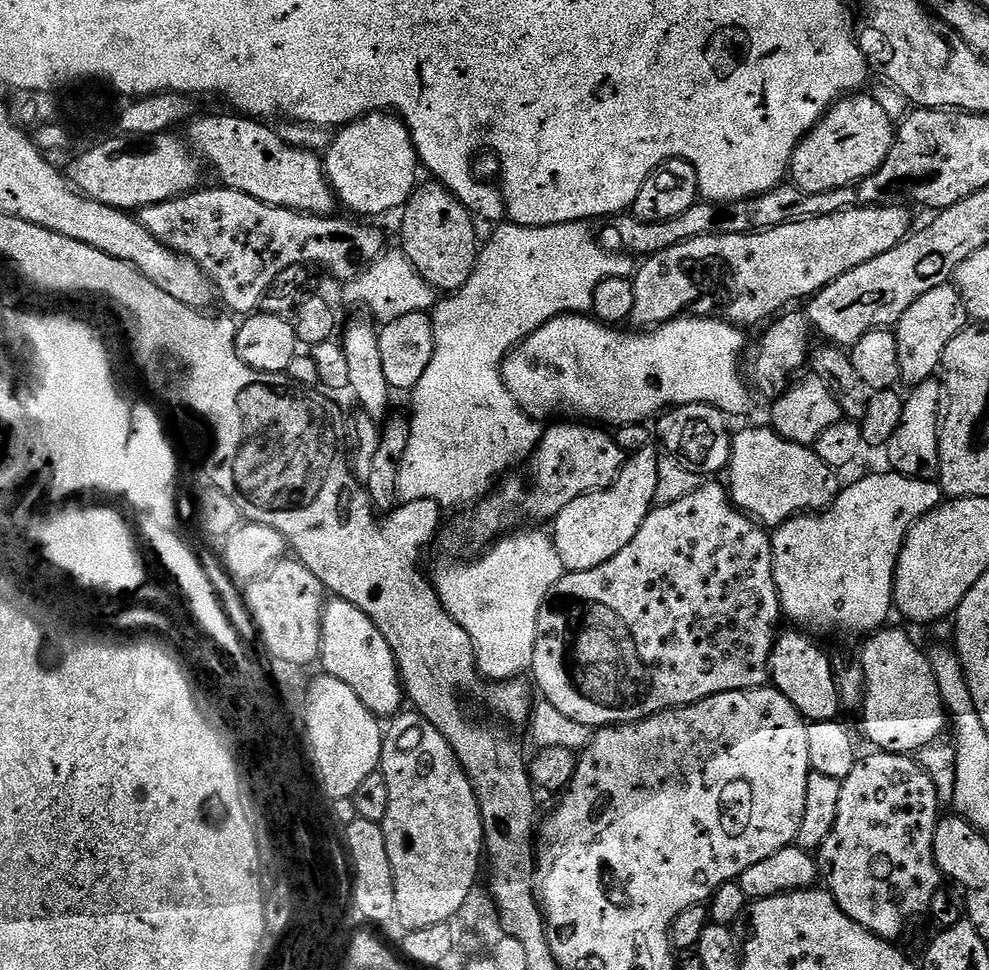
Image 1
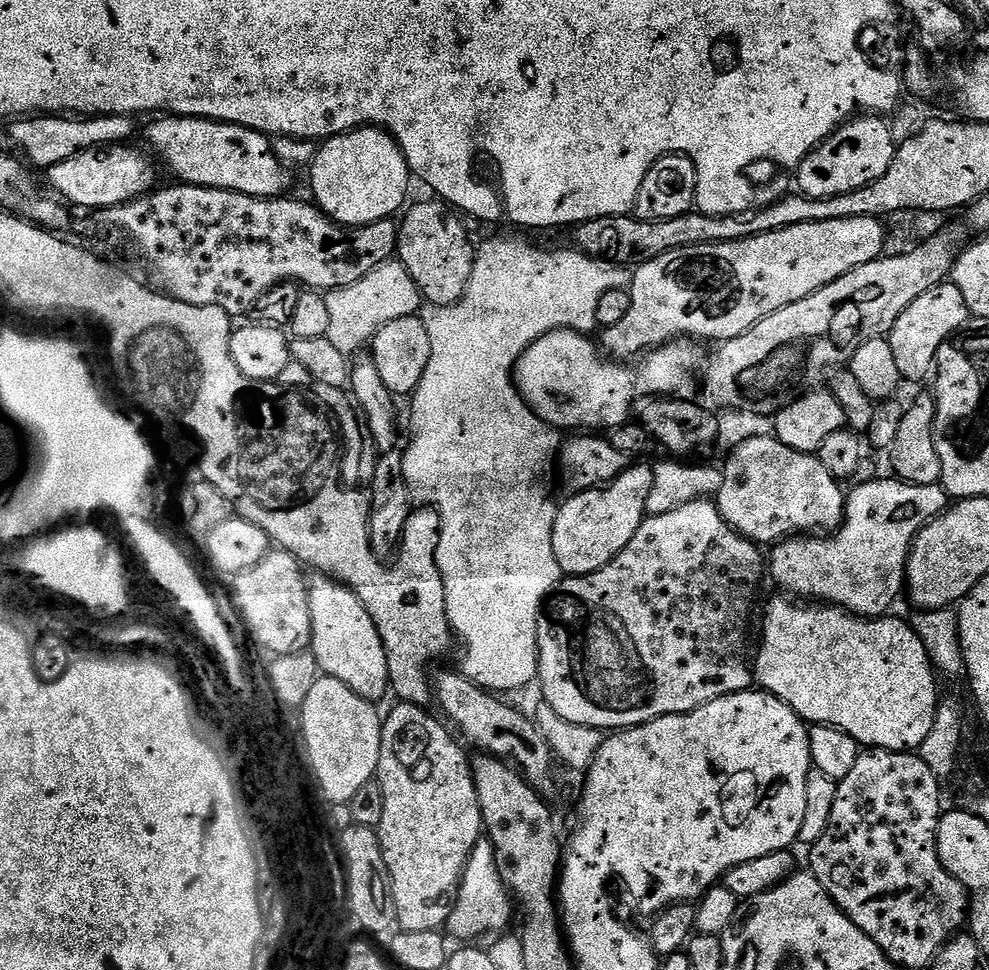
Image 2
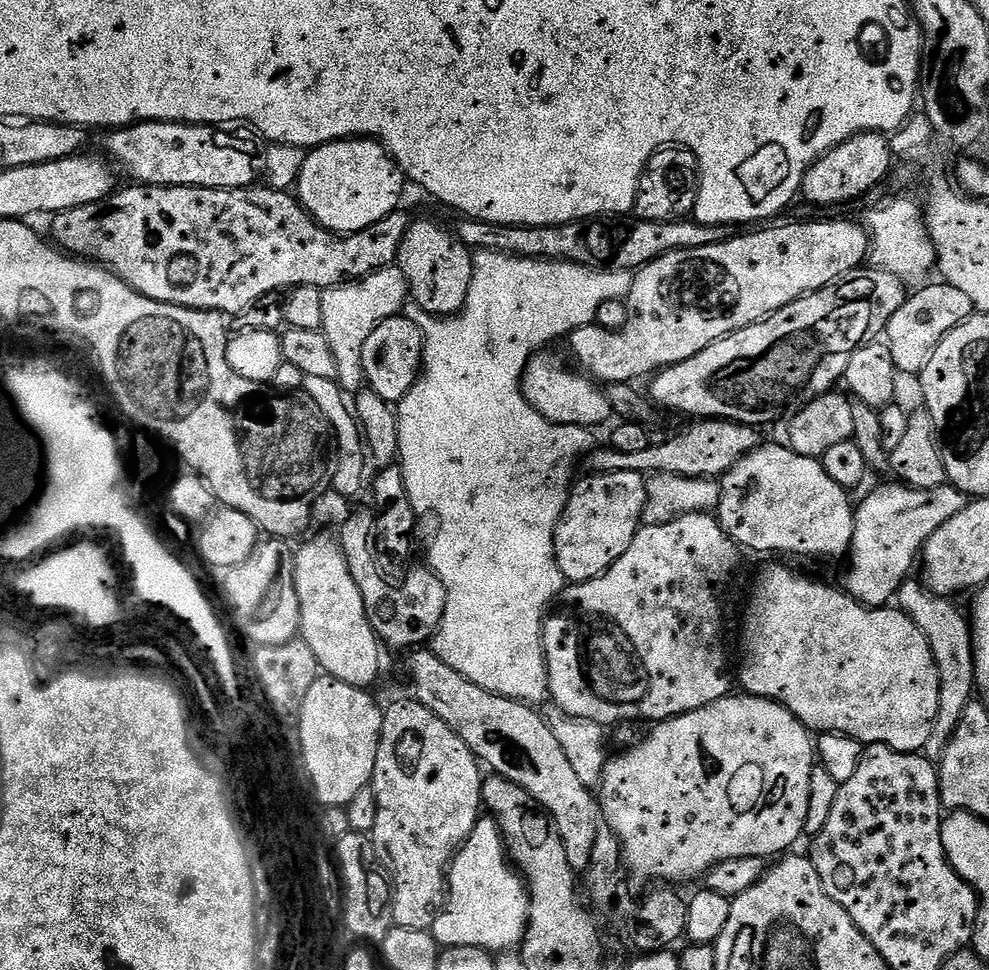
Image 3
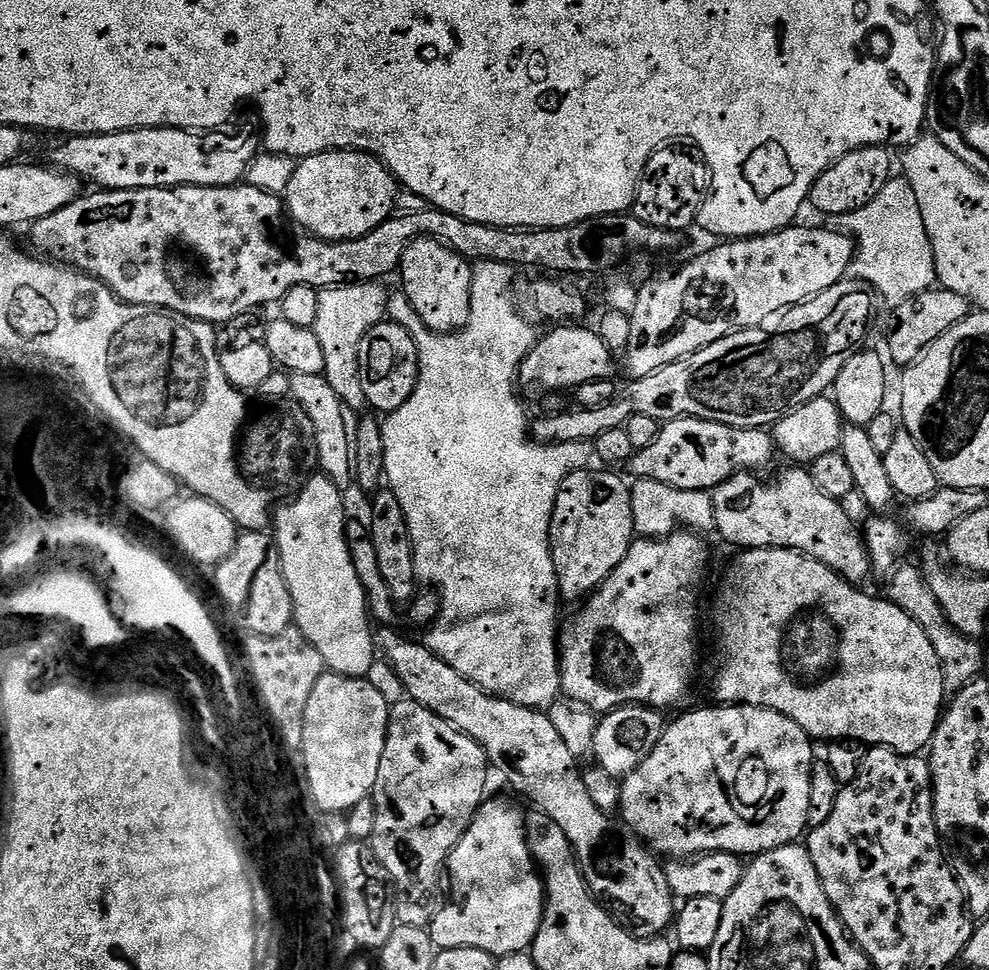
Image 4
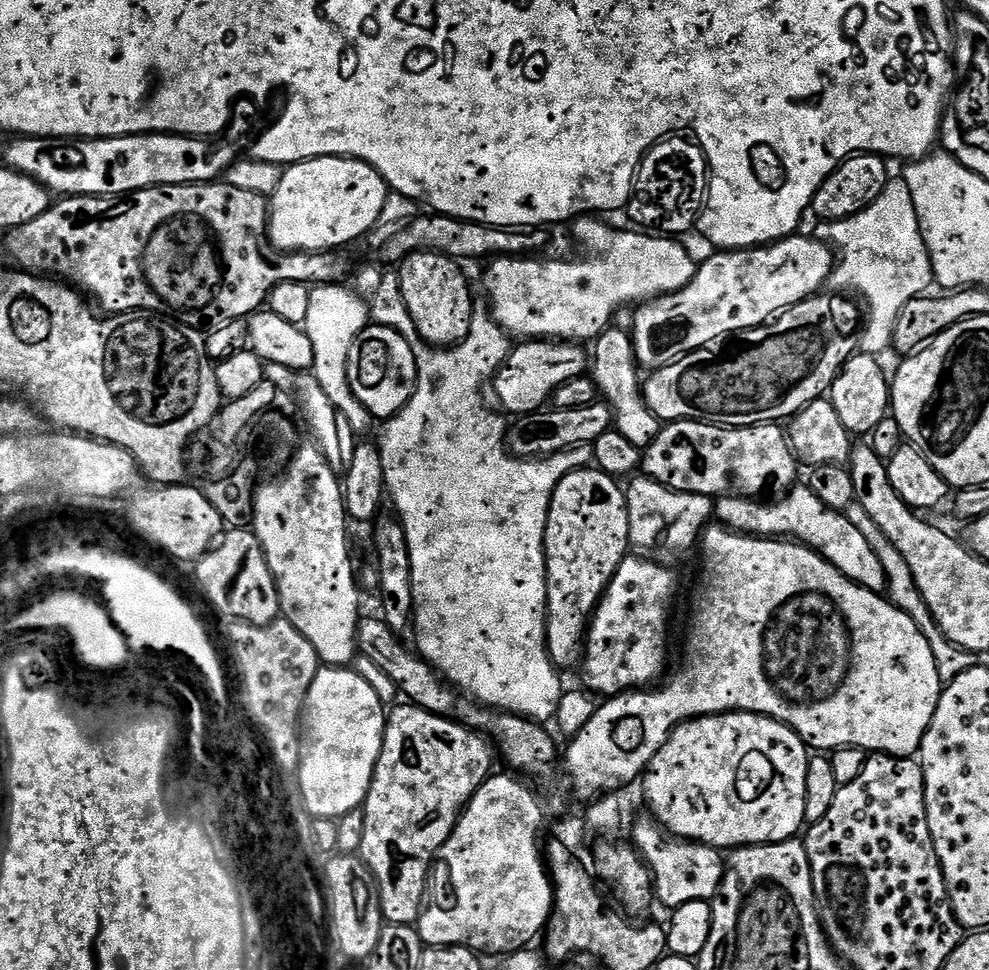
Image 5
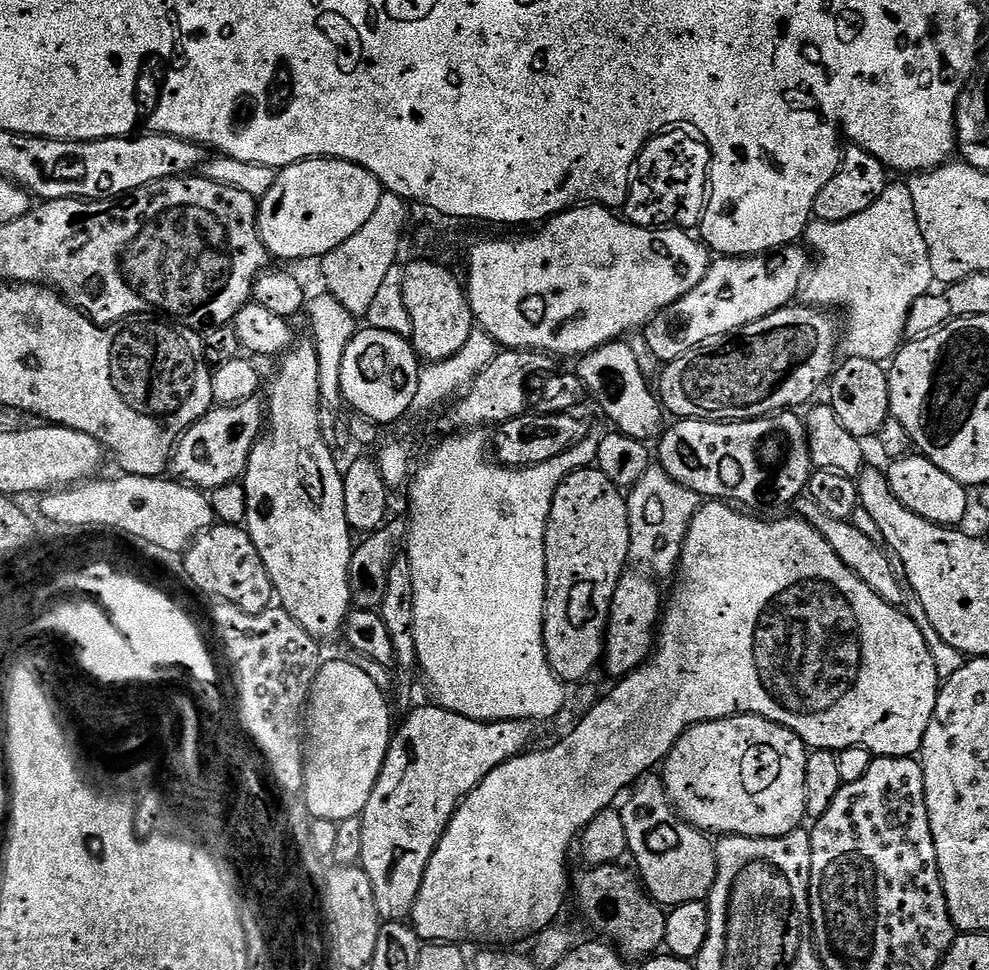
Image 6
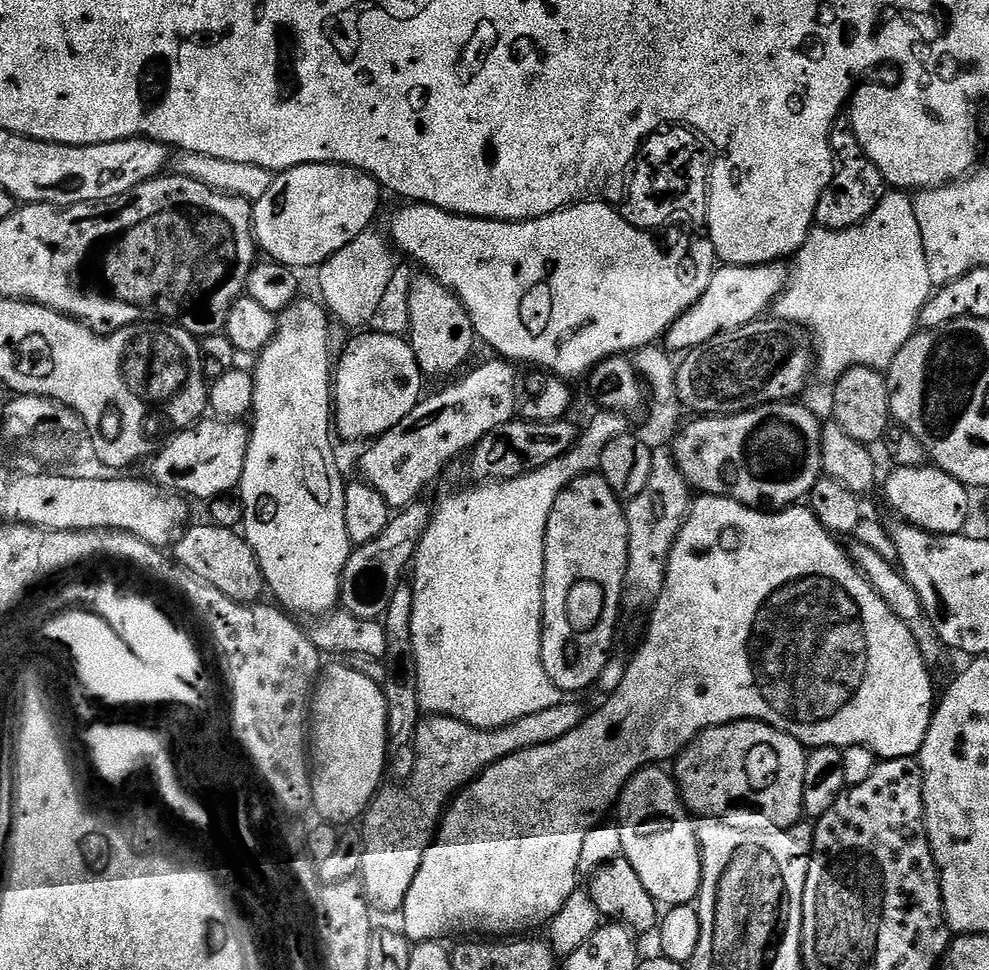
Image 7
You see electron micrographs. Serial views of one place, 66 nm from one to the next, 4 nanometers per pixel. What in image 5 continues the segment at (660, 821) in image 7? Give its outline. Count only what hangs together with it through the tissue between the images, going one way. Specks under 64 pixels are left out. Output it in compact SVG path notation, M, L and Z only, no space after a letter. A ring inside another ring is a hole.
M645 814L633 826L630 840L652 871L655 899L659 903L661 900L665 909L671 910L686 902L699 900L711 902L716 897L726 871L726 860L721 849L698 844L694 840L681 840L669 834L664 825L651 814Z

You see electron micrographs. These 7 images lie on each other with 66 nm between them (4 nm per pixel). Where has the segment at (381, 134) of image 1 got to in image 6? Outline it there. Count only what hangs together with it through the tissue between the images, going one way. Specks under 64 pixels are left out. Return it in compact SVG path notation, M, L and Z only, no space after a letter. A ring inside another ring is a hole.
M313 158L279 169L274 186L258 204L264 248L269 257L280 260L324 257L366 225L384 193L380 180L354 162Z

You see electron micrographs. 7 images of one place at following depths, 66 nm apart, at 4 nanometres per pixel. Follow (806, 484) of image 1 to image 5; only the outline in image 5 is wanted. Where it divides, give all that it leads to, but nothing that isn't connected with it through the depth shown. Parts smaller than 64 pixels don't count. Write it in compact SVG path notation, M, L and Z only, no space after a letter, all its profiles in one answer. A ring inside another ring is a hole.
M796 486L787 494L773 499L772 504L763 504L760 498L749 498L739 494L725 494L715 501L714 516L719 523L733 532L742 532L750 536L769 538L791 538L826 558L846 578L871 592L883 593L887 589L887 574L882 562L870 548L866 537L858 526L854 526L843 512L835 512L826 502L806 486Z

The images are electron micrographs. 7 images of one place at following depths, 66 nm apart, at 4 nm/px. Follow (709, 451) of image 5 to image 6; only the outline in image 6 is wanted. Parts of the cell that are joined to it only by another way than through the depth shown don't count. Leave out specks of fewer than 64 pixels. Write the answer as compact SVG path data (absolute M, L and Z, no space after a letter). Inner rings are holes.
M789 410L774 412L771 416L753 420L677 419L676 425L673 428L665 427L659 437L659 467L664 468L666 474L674 478L674 482L694 490L701 498L711 498L716 502L731 502L733 505L743 506L748 510L784 508L792 503L795 505L805 495L814 471L808 446L808 430L805 421L801 417L799 420L796 416L799 415Z

